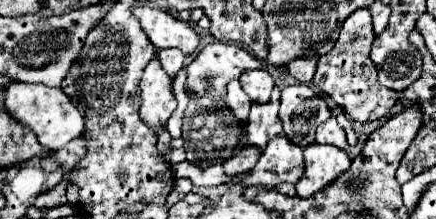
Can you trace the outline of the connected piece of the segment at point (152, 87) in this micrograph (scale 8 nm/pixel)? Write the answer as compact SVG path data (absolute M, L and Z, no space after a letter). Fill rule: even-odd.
M153 58L147 64L139 88L141 88L139 116L143 122L149 124L149 128L155 130L161 124L165 124L177 108L177 100L171 94L171 78L161 68L157 58Z

